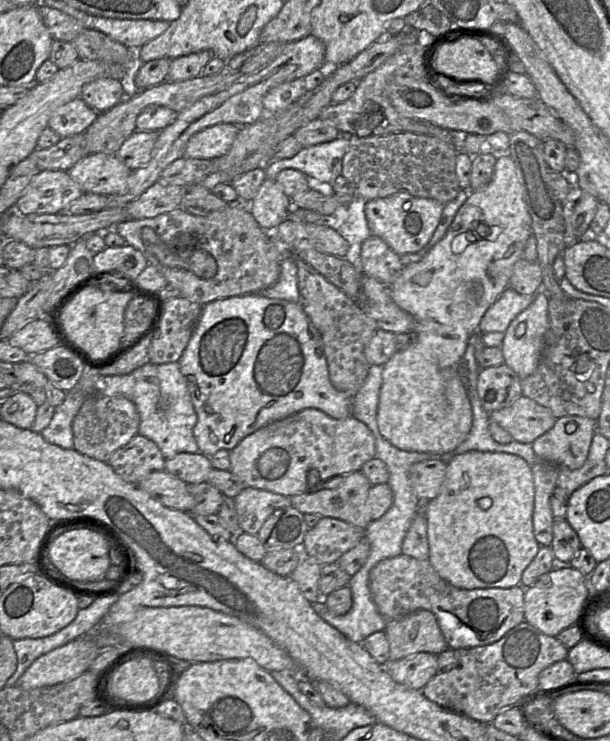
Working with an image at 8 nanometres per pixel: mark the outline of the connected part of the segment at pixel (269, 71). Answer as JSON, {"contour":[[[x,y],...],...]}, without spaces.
{"contour":[[[309,34],[294,42],[286,43],[278,56],[260,70],[239,77],[225,89],[204,96],[178,112],[173,121],[159,131],[150,161],[131,172],[127,192],[108,196],[110,197],[108,208],[126,206],[157,183],[165,168],[184,157],[187,142],[195,133],[218,123],[230,123],[241,127],[260,120],[265,115],[263,98],[271,88],[297,78],[303,79],[324,64],[324,57],[323,42]]]}

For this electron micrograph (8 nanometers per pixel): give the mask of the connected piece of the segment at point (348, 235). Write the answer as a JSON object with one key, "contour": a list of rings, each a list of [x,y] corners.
{"contour":[[[355,197],[347,207],[340,207],[330,217],[326,217],[325,223],[349,243],[349,249],[343,258],[358,271],[362,271],[360,246],[372,235],[364,212],[365,202],[366,200]]]}

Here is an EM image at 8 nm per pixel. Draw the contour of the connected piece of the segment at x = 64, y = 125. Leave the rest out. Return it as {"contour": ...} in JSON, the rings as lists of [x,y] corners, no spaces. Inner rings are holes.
{"contour":[[[74,98],[52,112],[47,127],[58,133],[61,138],[77,135],[83,133],[98,114],[82,98]]]}

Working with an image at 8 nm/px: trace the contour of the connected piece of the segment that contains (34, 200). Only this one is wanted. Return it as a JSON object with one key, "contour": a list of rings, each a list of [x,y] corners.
{"contour":[[[42,170],[33,177],[14,209],[23,215],[57,214],[83,193],[68,171]]]}

